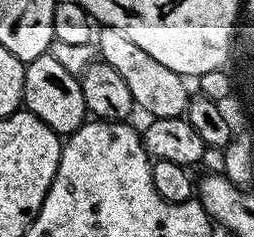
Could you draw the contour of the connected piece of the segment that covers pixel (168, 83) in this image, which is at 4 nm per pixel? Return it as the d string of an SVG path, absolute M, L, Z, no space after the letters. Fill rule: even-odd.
M99 26L96 31L96 51L101 62L112 65L120 77L124 77L124 82L128 84L128 89L132 92L135 108L147 111L147 116L163 119L164 117L179 118L185 116L186 107L191 101L191 92L186 92L187 80L181 75L177 75L168 65L160 65L156 57L149 53L144 53L136 41L131 41L120 33L120 29L115 27Z

